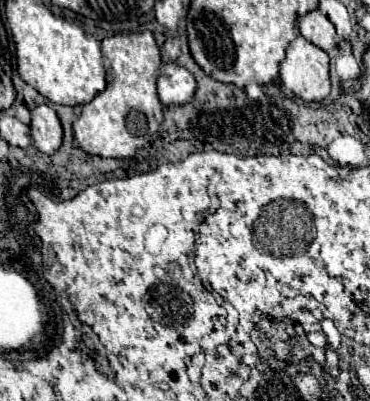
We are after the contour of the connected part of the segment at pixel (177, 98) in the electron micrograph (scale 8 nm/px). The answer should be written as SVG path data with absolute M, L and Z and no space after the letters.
M162 63L158 75L158 97L162 105L184 105L192 101L196 81L192 73L178 63Z

